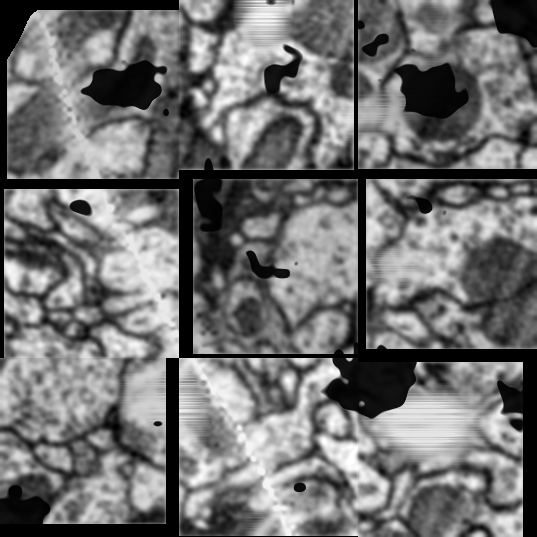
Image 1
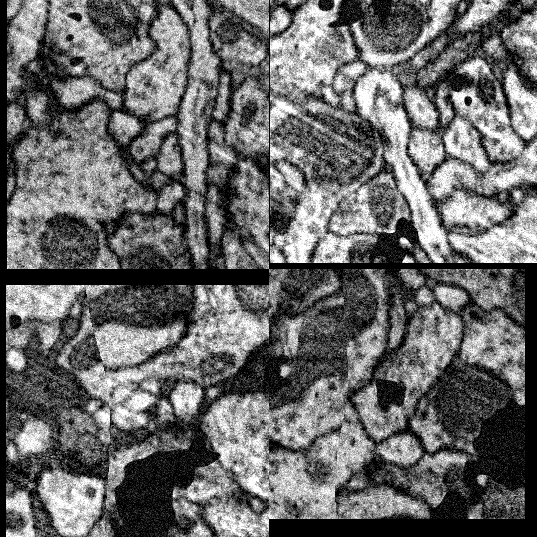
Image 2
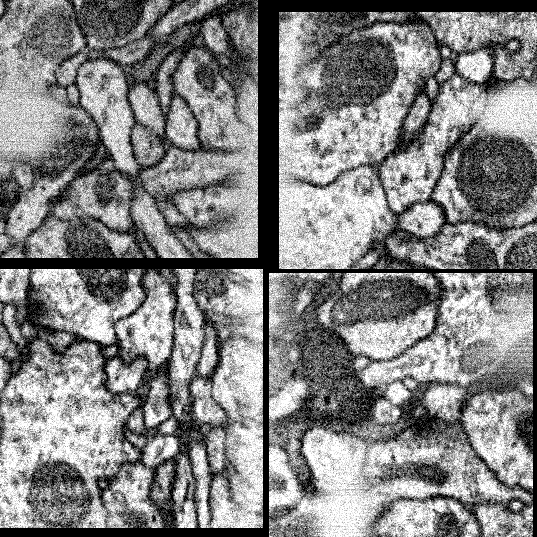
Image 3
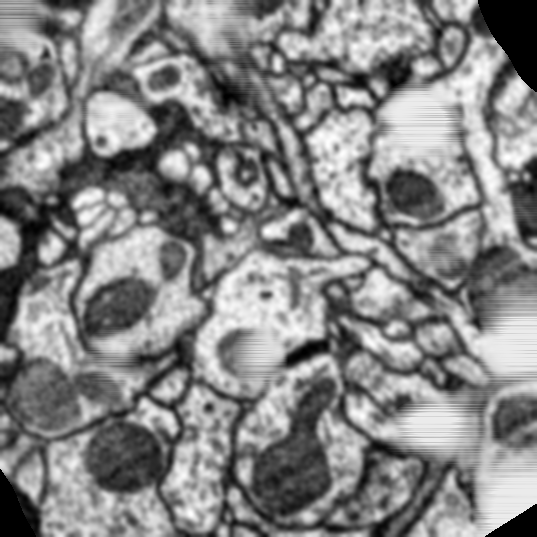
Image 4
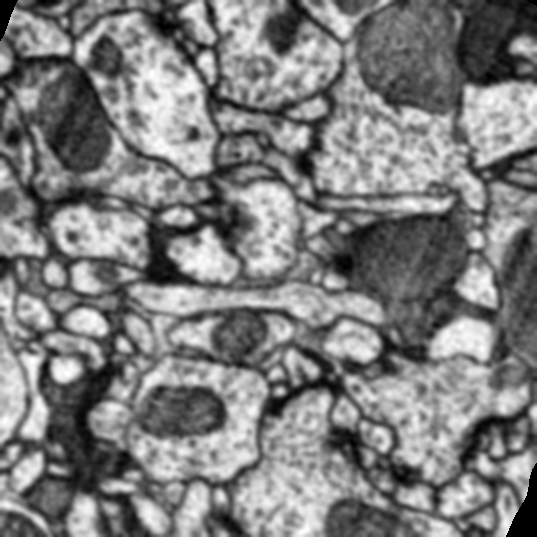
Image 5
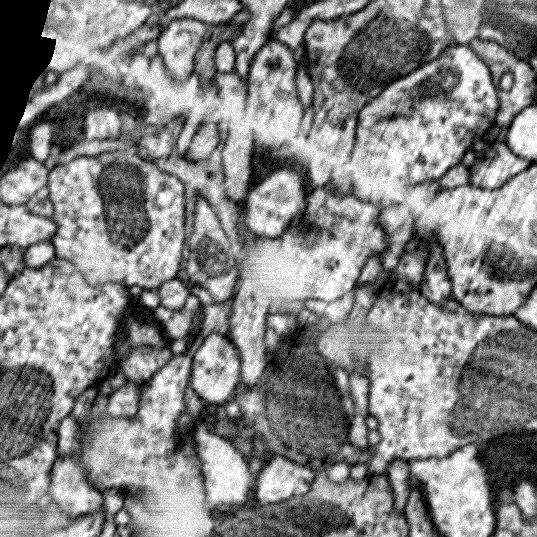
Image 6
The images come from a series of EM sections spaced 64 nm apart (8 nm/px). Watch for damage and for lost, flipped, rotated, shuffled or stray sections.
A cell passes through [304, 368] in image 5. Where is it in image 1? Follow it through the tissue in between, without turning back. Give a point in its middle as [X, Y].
[147, 320]

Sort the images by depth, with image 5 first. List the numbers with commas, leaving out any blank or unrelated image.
5, 6, 1, 3, 2, 4

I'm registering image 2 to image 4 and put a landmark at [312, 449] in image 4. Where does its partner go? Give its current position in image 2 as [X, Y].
[305, 357]

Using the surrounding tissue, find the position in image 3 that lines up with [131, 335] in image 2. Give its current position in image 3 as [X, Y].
[389, 330]

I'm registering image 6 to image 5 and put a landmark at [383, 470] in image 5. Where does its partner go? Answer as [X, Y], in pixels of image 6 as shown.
[91, 410]

